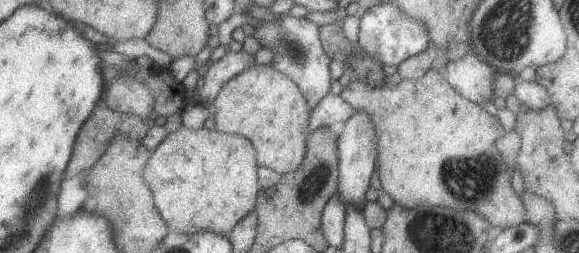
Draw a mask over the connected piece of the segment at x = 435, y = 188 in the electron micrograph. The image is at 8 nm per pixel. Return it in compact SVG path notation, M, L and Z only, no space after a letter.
M430 68L426 75L423 75L420 79L403 79L400 83L388 83L384 86L372 87L363 81L353 78L352 81L343 87L341 92L342 99L347 101L354 110L364 110L375 123L376 133L377 133L377 160L375 161L378 165L379 178L381 179L381 192L388 193L390 197L399 206L404 206L405 208L417 208L417 207L428 207L430 205L446 205L450 209L458 210L472 210L480 215L486 221L490 222L494 226L495 230L498 228L509 228L512 226L520 225L522 222L527 221L527 209L525 208L523 199L516 194L514 188L512 188L512 175L510 169L503 162L501 153L496 147L496 140L500 139L507 131L504 126L500 123L497 116L493 116L488 113L480 104L471 102L465 97L462 97L453 87L450 82L446 79L444 71L438 71L434 68Z

